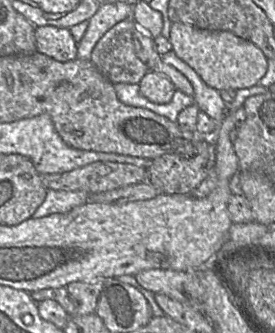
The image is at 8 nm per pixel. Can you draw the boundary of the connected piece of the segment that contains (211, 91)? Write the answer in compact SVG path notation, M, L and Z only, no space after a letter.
M173 50L161 56L163 62L173 66L187 77L193 86L195 104L219 125L226 111L226 104L221 98L220 91L208 86L197 72L180 59Z

